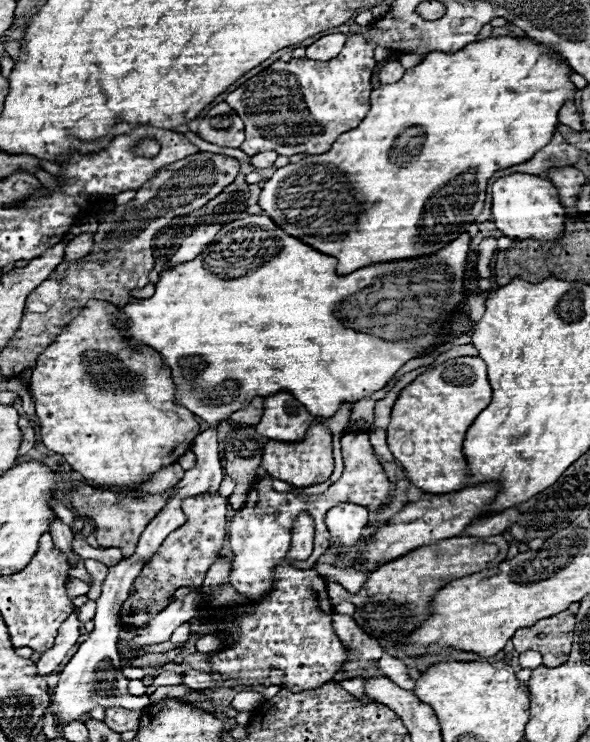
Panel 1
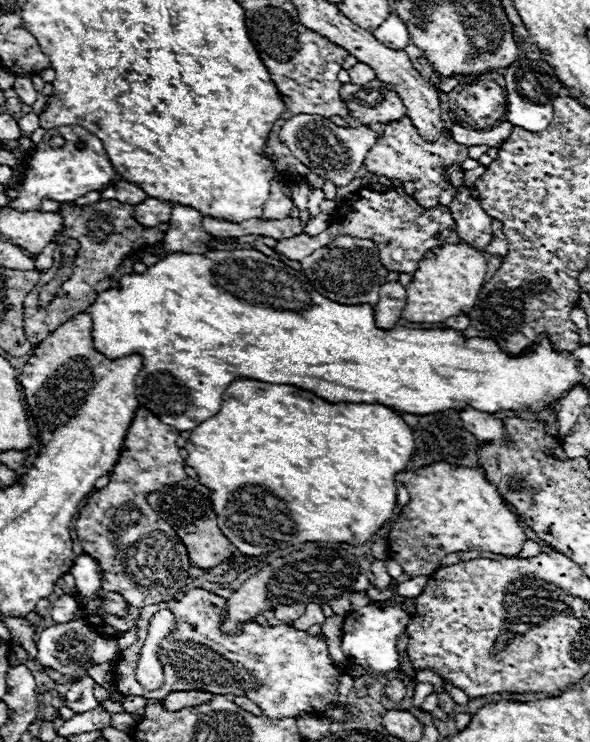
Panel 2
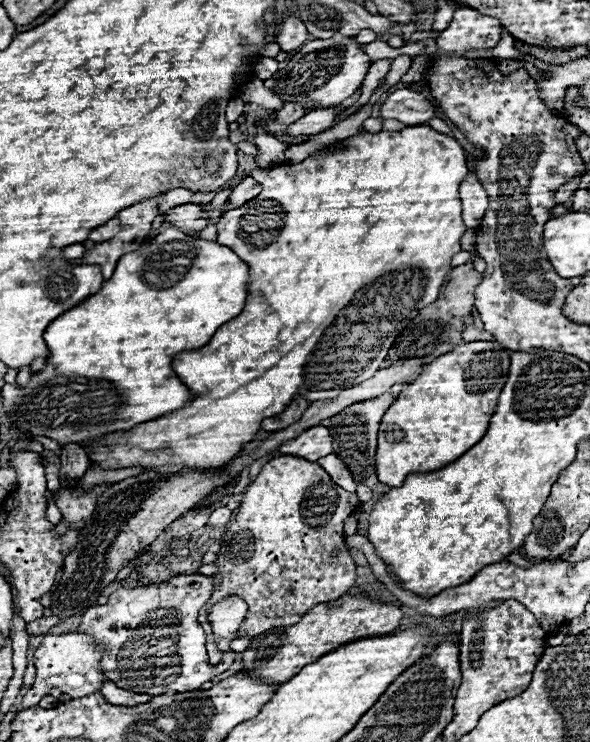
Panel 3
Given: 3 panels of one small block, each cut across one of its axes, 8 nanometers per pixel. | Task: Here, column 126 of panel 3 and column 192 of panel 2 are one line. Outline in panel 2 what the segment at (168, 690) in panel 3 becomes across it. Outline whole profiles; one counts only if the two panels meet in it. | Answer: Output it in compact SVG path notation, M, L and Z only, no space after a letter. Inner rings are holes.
M204 588L188 590L182 600L168 600L146 608L146 612L150 612L152 616L160 610L170 610L176 620L174 630L160 644L158 650L158 658L164 668L164 684L160 690L146 690L134 678L140 648L146 639L138 638L130 648L126 648L120 654L113 668L118 690L124 696L144 696L148 700L162 700L172 690L204 690L212 694L246 696L252 702L256 702L268 718L296 718L302 712L320 712L320 716L326 716L332 722L346 722L348 718L352 718L352 714L344 714L344 708L324 712L326 706L336 700L338 676L342 676L342 672L330 658L328 644L322 634L318 634L316 640L314 636L298 632L286 624L260 626L256 622L244 622L238 634L226 636L220 630L220 622L226 612L226 600ZM210 646L222 646L222 652L240 652L244 654L244 660L228 660L224 654L214 652Z

